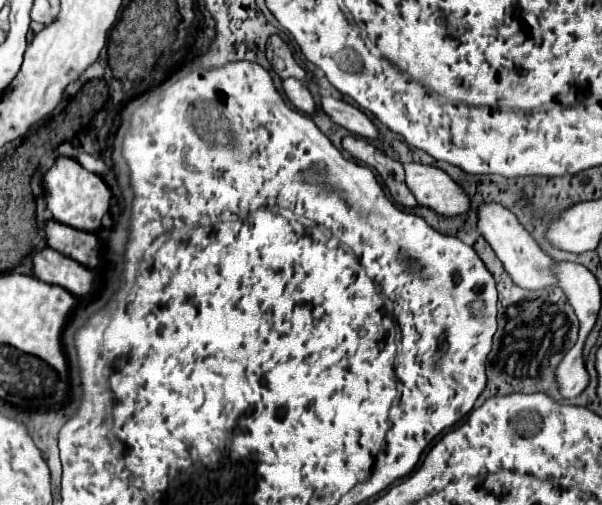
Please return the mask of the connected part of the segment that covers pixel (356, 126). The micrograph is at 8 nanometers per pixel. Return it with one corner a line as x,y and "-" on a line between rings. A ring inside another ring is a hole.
321,96
321,110
339,126
347,128
351,134
363,136
363,138
377,138
377,128
373,122
355,106
337,100
333,96

